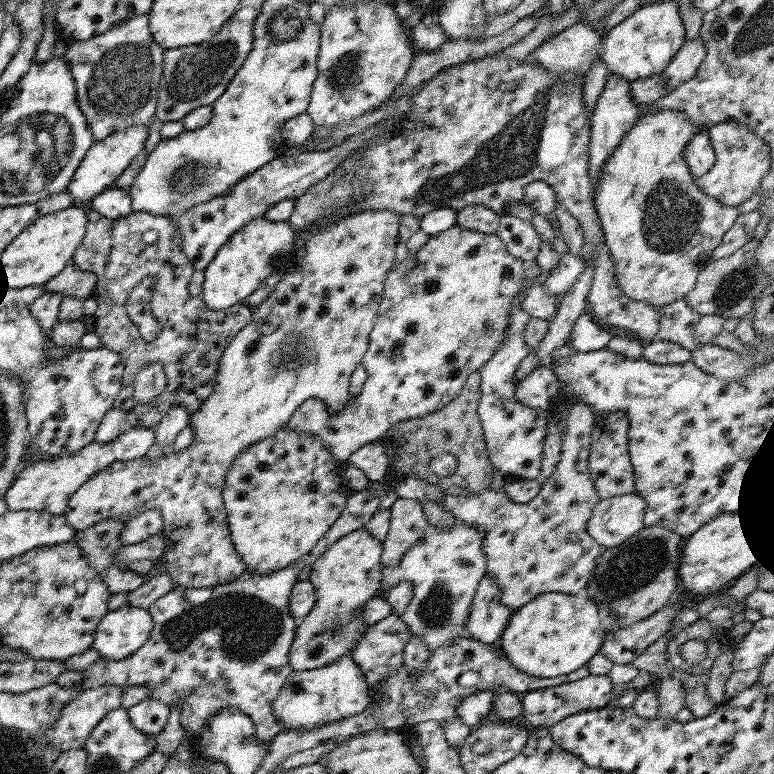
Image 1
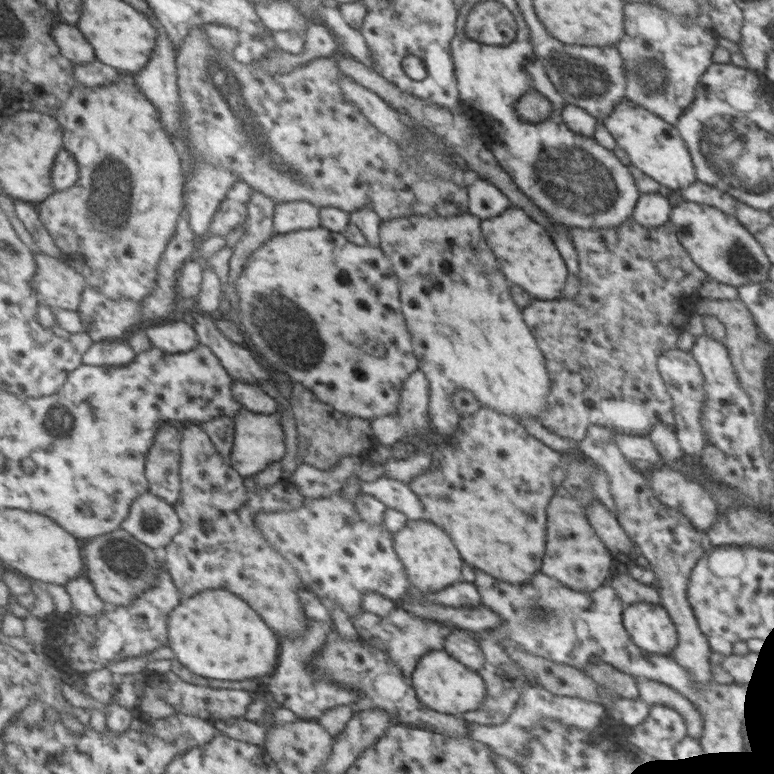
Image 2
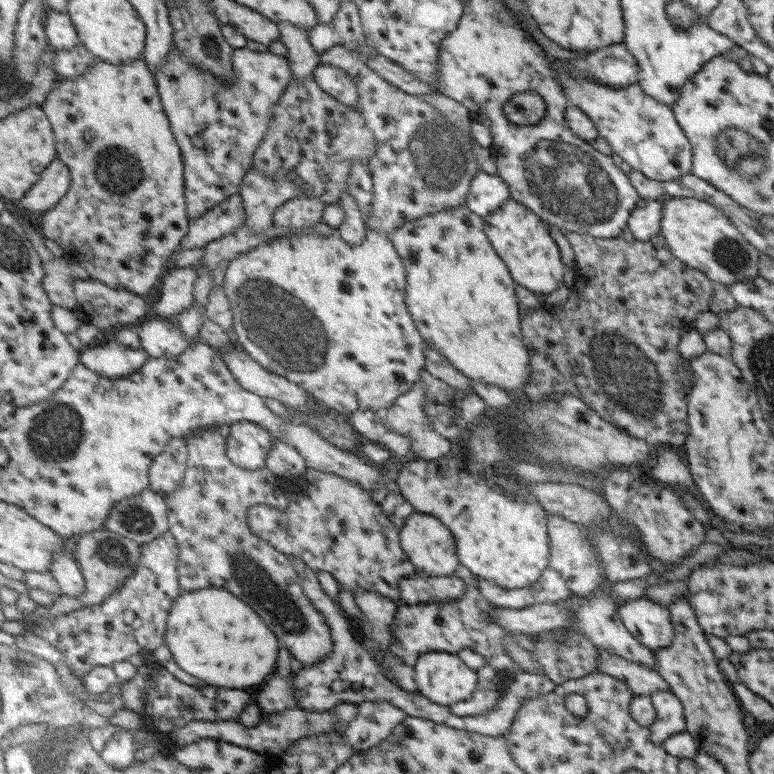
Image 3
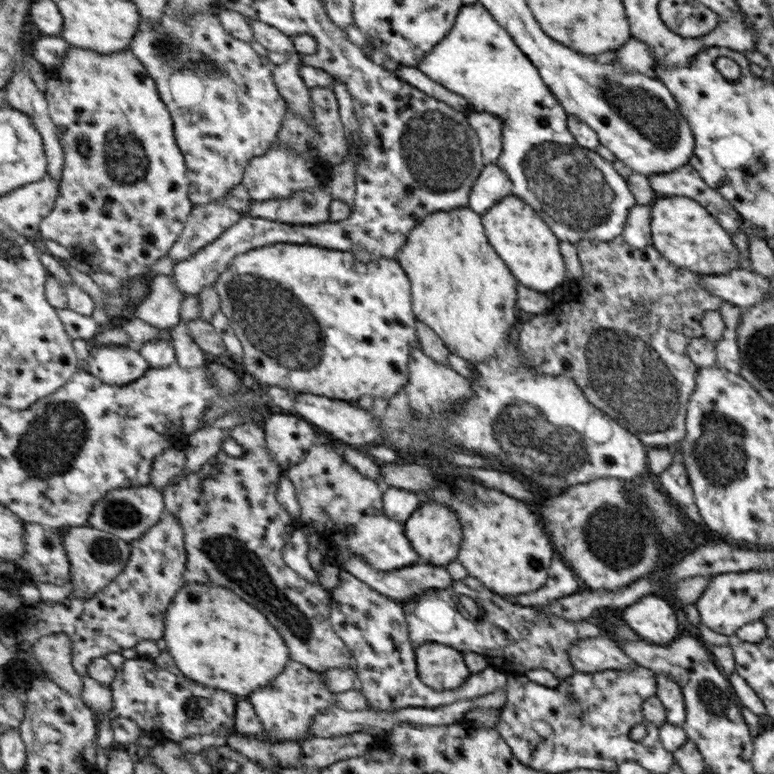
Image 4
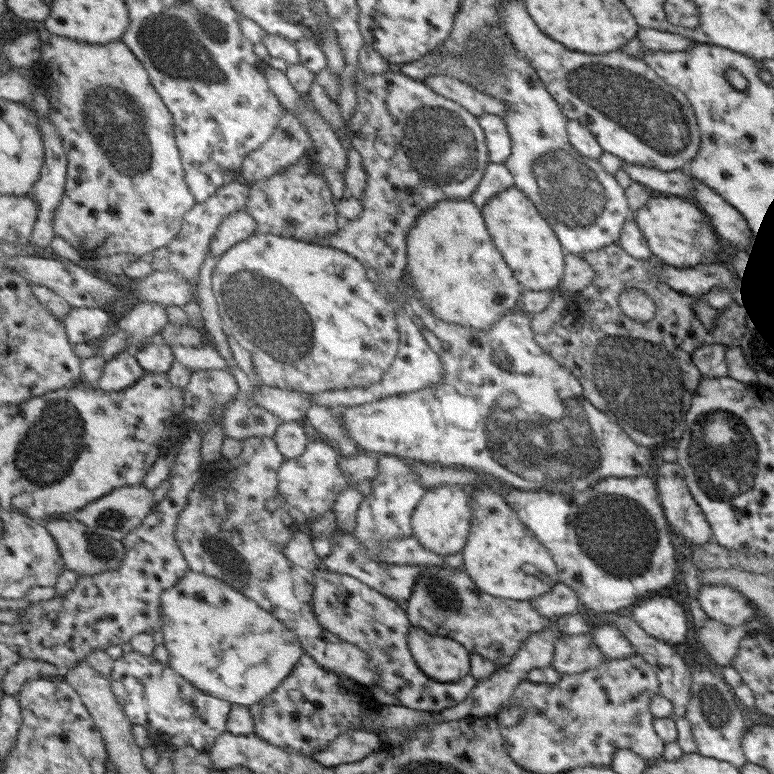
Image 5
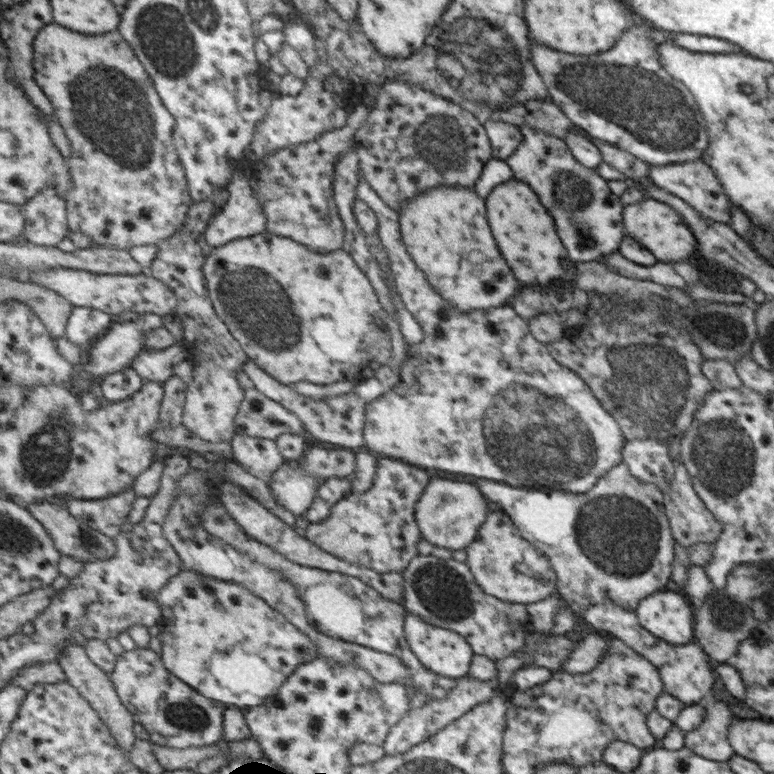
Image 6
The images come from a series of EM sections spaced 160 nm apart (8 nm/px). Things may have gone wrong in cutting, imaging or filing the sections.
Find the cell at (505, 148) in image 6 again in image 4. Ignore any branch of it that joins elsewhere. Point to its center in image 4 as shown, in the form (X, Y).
(489, 127)

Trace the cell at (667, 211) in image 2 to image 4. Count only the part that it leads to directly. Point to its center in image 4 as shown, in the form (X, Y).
(638, 232)

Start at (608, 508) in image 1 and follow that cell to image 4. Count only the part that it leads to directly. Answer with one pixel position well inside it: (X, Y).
(130, 513)

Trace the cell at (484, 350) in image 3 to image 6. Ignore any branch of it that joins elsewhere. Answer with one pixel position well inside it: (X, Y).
(446, 232)

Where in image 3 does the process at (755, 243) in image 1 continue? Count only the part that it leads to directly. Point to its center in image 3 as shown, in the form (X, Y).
(61, 275)

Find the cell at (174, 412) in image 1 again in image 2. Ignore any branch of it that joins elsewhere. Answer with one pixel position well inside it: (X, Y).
(662, 535)

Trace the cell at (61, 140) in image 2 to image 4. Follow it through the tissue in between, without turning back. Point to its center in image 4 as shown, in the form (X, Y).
(10, 152)

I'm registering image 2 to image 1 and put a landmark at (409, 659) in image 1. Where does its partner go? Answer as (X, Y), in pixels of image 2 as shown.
(364, 659)

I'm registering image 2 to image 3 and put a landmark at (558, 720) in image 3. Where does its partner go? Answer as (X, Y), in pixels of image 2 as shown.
(558, 720)

